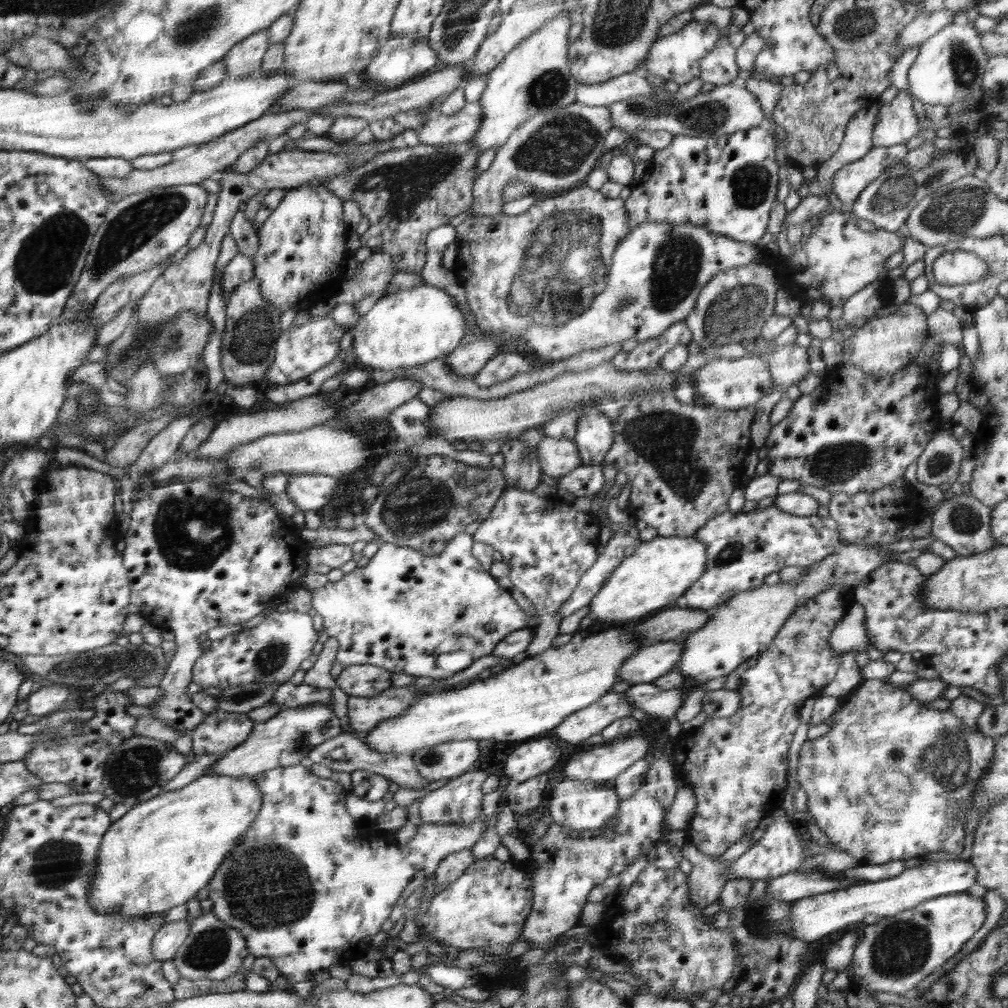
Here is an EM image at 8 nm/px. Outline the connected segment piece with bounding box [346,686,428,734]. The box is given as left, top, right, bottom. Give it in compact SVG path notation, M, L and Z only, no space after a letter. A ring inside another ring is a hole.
M411 686L388 687L378 696L350 697L347 701L349 725L358 733L368 733L383 720L404 714L416 697L428 692L415 691Z

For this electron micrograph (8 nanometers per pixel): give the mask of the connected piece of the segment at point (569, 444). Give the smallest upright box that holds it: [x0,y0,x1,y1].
[537,437,583,478]

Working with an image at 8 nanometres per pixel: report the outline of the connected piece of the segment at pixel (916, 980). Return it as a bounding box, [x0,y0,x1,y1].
[852,892,987,994]

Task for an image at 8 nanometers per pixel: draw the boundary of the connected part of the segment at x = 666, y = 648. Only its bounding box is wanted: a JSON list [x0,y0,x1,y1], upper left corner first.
[621,641,683,684]

